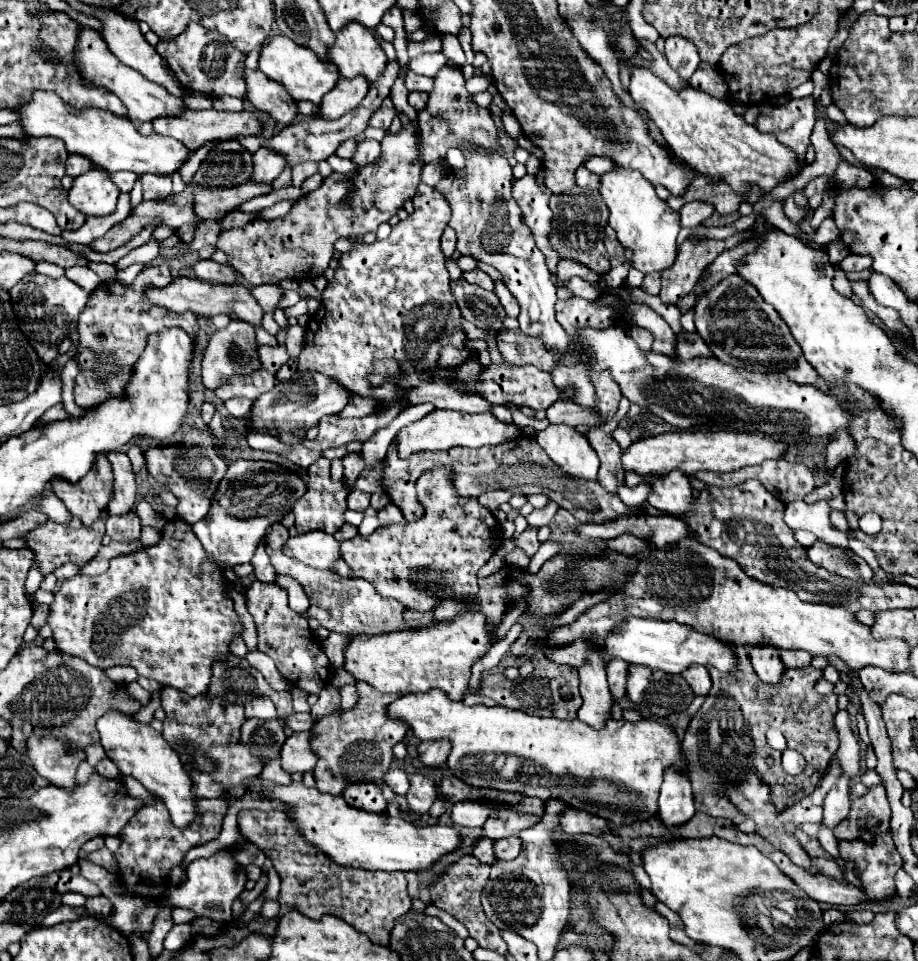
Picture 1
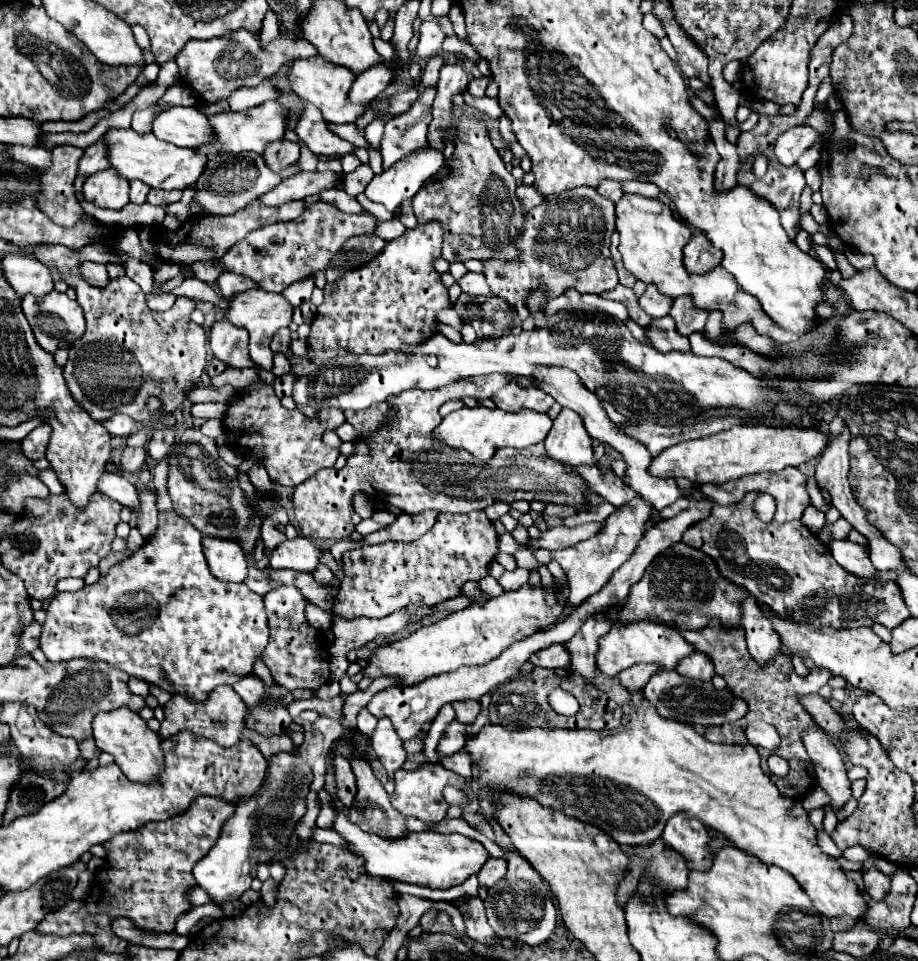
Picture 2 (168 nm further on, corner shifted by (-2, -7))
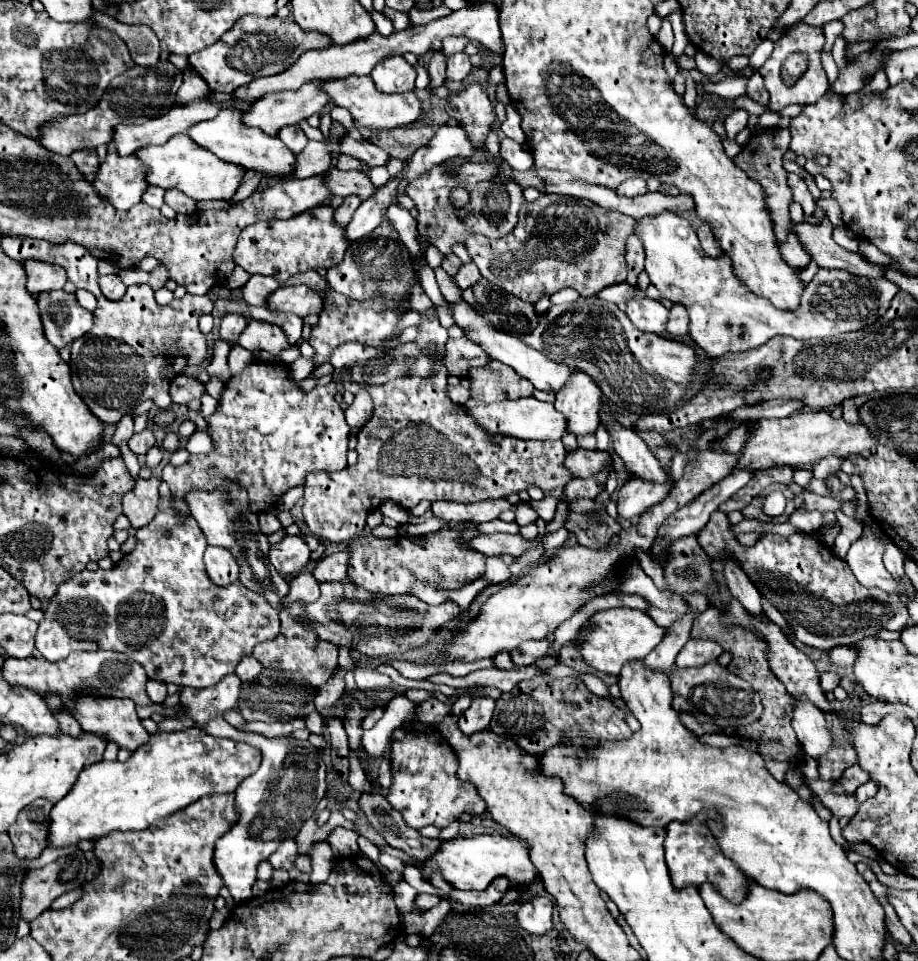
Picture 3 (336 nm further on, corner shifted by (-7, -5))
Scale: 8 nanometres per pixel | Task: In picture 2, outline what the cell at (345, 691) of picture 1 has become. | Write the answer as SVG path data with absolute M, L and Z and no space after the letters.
M362 709L360 715L358 715L358 725L356 725L356 729L358 729L360 733L364 733L366 737L372 737L372 733L374 733L374 729L376 729L376 723L378 723L378 719L372 717L368 709Z

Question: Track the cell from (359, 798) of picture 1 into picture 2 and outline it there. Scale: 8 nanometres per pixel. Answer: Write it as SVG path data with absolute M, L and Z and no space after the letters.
M336 755L334 757L334 777L336 777L336 795L338 799L350 807L354 801L354 791L356 791L356 779L350 769L350 763L346 757Z

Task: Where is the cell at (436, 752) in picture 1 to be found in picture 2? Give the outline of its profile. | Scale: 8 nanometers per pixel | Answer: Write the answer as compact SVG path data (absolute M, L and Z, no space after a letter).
M454 719L454 721L446 727L446 731L444 731L442 739L440 739L438 755L440 755L440 757L448 757L448 755L458 753L458 751L464 747L464 743L466 743L466 735L468 735L466 725L460 723L458 719Z

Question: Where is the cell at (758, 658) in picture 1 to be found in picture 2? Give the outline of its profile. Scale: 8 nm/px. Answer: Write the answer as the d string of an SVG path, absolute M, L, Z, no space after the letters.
M746 599L742 603L742 627L746 631L746 641L748 641L748 651L758 663L766 663L770 657L774 657L780 651L778 643L778 633L774 627L770 627L770 619L758 611L760 603L756 599Z

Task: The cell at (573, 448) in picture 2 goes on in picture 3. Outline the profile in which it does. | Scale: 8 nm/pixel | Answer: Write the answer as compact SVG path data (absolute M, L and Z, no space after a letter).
M581 371L571 375L571 381L555 397L555 409L565 415L567 433L575 437L595 435L599 427L597 409L601 403L601 391L593 379Z

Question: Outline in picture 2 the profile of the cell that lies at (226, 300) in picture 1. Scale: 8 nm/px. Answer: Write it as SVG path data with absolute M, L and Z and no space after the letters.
M250 289L246 293L240 293L230 299L230 309L226 311L226 319L238 327L248 329L250 333L250 357L256 365L264 369L272 369L274 365L274 353L270 349L270 339L280 327L288 327L292 321L294 307L280 295L280 293L270 293L262 289Z

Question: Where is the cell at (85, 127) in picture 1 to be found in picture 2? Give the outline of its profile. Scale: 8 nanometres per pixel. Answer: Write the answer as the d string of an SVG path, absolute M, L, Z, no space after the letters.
M110 129L104 135L106 143L108 143L108 159L110 165L116 167L116 171L126 177L126 179L140 179L144 181L148 187L154 189L194 189L196 191L196 183L200 179L200 175L204 173L206 161L208 157L194 151L194 149L182 149L182 147L174 147L172 143L162 143L154 133L148 135L140 135L132 129Z

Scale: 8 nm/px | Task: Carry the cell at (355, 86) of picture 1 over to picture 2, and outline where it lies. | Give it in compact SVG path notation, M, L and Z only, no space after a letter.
M380 63L380 67L370 67L370 71L362 71L358 79L354 81L350 89L350 101L368 105L372 99L376 99L390 83L394 83L396 75L386 67L386 63Z

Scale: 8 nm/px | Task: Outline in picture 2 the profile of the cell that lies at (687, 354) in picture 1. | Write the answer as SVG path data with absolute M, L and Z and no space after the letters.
M668 315L652 319L646 337L650 339L650 345L654 345L654 349L658 351L684 351L684 353L690 351L688 337L678 335L674 319Z

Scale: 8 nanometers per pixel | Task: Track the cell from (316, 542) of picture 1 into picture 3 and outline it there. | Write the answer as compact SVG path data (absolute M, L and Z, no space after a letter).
M285 537L281 543L269 549L269 561L283 575L295 575L303 571L311 561L311 549L303 537Z

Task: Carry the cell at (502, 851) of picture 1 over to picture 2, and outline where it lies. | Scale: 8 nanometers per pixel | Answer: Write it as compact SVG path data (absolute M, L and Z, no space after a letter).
M490 857L488 863L484 863L482 871L478 873L478 883L480 883L480 887L490 889L504 875L506 875L506 861L502 857Z

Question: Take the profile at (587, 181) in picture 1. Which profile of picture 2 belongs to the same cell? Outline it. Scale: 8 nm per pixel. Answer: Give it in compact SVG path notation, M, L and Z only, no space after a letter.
M604 179L600 185L598 185L598 189L596 189L602 197L606 197L606 199L610 199L610 201L618 201L618 199L622 199L622 195L624 195L624 191L622 191L622 185L618 183L618 181L610 181L610 179Z

